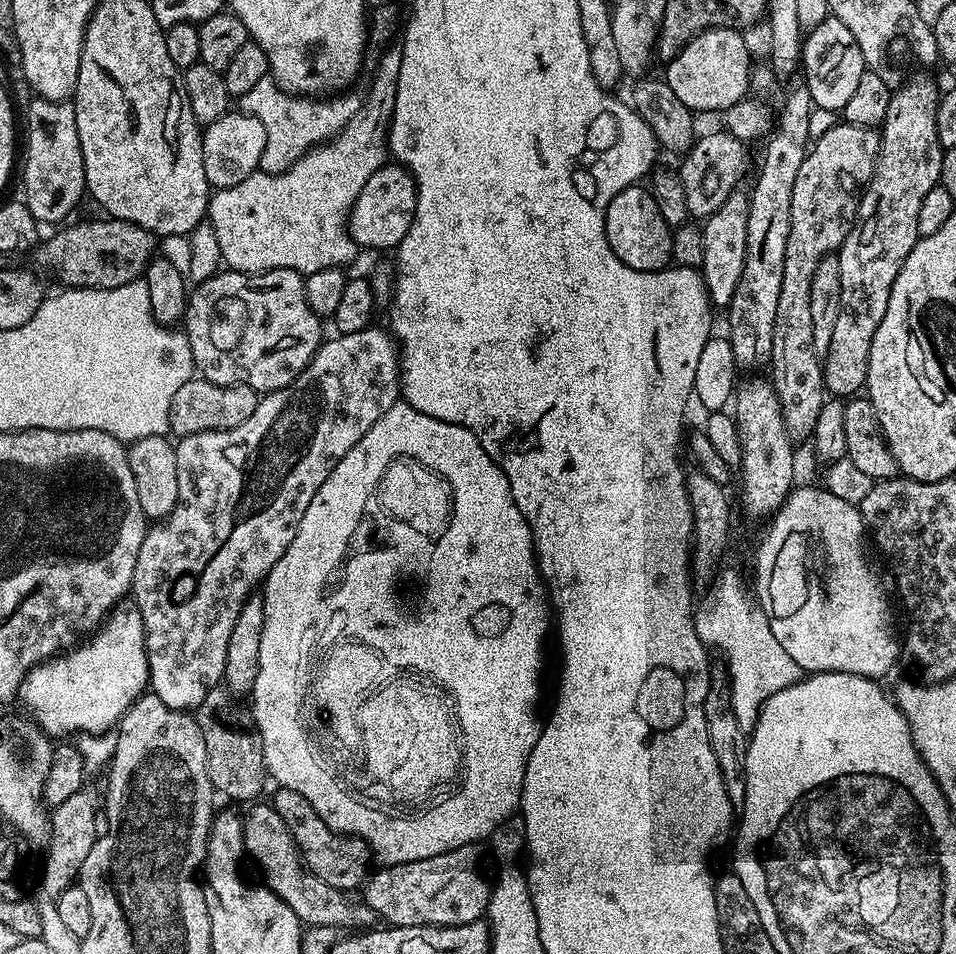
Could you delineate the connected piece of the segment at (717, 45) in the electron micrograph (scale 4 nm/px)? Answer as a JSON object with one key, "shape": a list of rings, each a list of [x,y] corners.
{"shape":[[[705,28],[694,39],[689,40],[688,45],[674,59],[667,61],[666,79],[670,90],[674,90],[674,95],[686,107],[692,109],[693,113],[717,112],[718,114],[749,95],[748,83],[752,80],[752,67],[754,61],[747,53],[743,42],[743,31],[735,28]]]}

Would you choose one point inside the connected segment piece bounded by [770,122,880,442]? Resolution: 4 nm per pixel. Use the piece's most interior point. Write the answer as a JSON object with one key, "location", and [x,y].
{"location":[837,167]}

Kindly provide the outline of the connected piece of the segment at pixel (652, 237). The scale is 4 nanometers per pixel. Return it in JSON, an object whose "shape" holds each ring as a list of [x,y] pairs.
{"shape":[[[647,187],[623,188],[614,194],[604,215],[604,225],[610,250],[614,250],[614,254],[626,262],[626,266],[643,272],[658,272],[661,268],[669,267],[672,260],[673,229],[663,220],[655,198]]]}

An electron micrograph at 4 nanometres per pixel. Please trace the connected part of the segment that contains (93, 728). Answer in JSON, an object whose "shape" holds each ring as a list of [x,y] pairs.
{"shape":[[[120,602],[79,646],[35,664],[24,675],[18,700],[29,708],[31,719],[49,737],[68,738],[76,733],[104,732],[119,725],[120,717],[148,687],[142,614],[135,603]]]}

